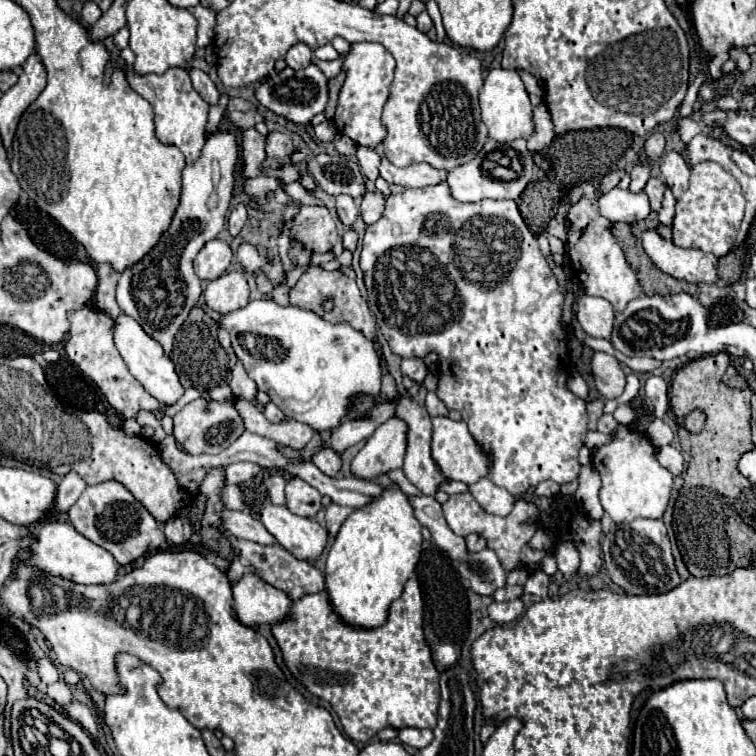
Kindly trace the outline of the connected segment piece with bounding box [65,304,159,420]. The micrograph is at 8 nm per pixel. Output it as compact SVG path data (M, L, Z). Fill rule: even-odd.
M81 306L77 310L69 312L69 340L65 344L67 356L81 368L85 376L89 376L99 390L105 394L107 402L125 418L135 418L139 410L149 410L155 412L159 408L159 402L129 374L125 368L113 340L111 340L111 328L113 328L113 318L107 316L101 310L95 310L95 306Z

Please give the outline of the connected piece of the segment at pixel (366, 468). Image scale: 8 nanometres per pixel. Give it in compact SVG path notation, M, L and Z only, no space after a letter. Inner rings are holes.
M391 416L373 432L371 438L367 438L367 444L355 456L351 470L357 478L371 480L389 470L401 468L405 452L407 424L401 418Z

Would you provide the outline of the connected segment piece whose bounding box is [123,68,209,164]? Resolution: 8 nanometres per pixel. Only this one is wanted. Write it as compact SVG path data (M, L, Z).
M169 68L165 74L157 76L157 74L149 74L149 76L141 76L133 70L125 70L127 82L129 86L141 94L155 110L155 134L163 144L169 146L177 146L187 164L193 164L199 156L201 150L207 142L207 114L209 114L209 104L201 98L201 94L193 88L189 74L183 68Z

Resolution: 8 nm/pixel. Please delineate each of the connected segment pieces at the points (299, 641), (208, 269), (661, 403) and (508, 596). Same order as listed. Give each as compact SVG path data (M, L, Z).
M409 578L401 598L389 606L387 622L379 628L361 628L343 622L333 610L329 594L323 590L295 600L287 612L287 618L271 624L271 632L293 678L299 680L311 696L323 698L325 694L325 702L329 702L337 712L345 734L353 742L367 742L387 726L397 730L407 726L429 730L435 728L439 708L439 674L433 666L431 650L423 636L423 598L417 578Z
M209 240L195 258L195 272L201 280L215 280L223 276L233 260L233 252L223 240Z
M649 376L645 382L645 394L655 406L655 416L663 416L669 408L669 398L667 398L667 382L661 376Z
M505 586L505 588L501 588L493 594L493 600L497 600L497 602L515 600L515 598L521 598L521 596L523 596L523 586Z

